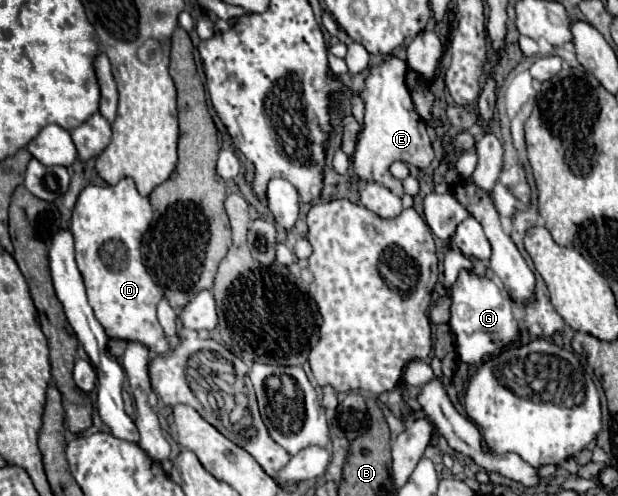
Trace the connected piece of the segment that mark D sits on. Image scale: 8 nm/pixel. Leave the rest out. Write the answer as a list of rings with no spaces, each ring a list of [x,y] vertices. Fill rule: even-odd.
[[[124,178],[116,186],[86,186],[80,192],[78,202],[72,210],[70,232],[74,236],[76,262],[78,262],[78,270],[86,284],[88,302],[94,308],[96,320],[104,326],[106,334],[110,338],[118,338],[118,340],[140,342],[148,350],[152,350],[156,354],[164,354],[170,350],[170,344],[168,344],[168,338],[166,338],[158,318],[156,318],[156,306],[158,306],[160,298],[164,296],[164,292],[148,274],[148,270],[142,262],[142,252],[140,252],[142,236],[150,228],[152,216],[154,216],[154,210],[150,206],[148,198],[138,194],[134,180]]]

